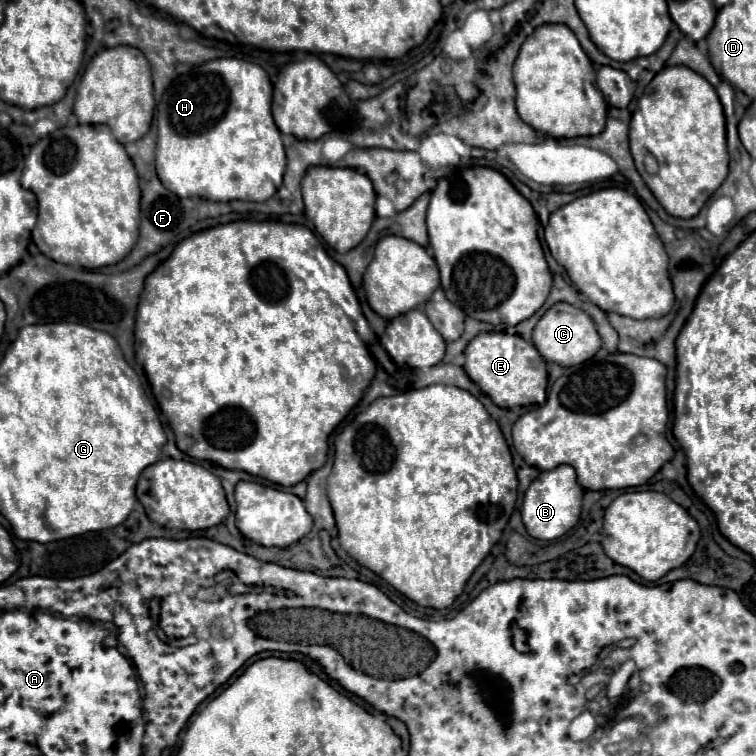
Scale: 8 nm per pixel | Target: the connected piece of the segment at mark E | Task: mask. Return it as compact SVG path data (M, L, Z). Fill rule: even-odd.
M484 332L484 334L478 334L466 346L464 356L466 356L464 370L480 386L480 390L492 398L496 406L512 408L544 404L546 388L548 388L546 362L538 354L532 342L526 342L518 334Z

